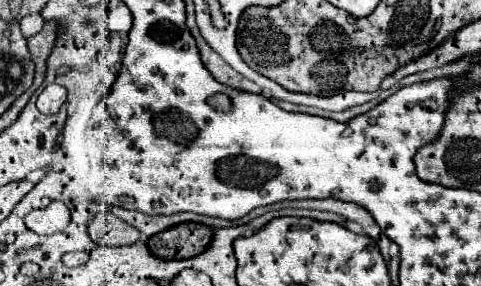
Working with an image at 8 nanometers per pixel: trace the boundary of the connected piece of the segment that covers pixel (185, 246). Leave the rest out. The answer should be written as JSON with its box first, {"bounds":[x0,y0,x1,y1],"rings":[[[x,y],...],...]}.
{"bounds":[149,222,213,260],"rings":[[[187,222],[151,236],[149,250],[163,260],[183,260],[205,252],[211,240],[213,230],[209,226]]]}

